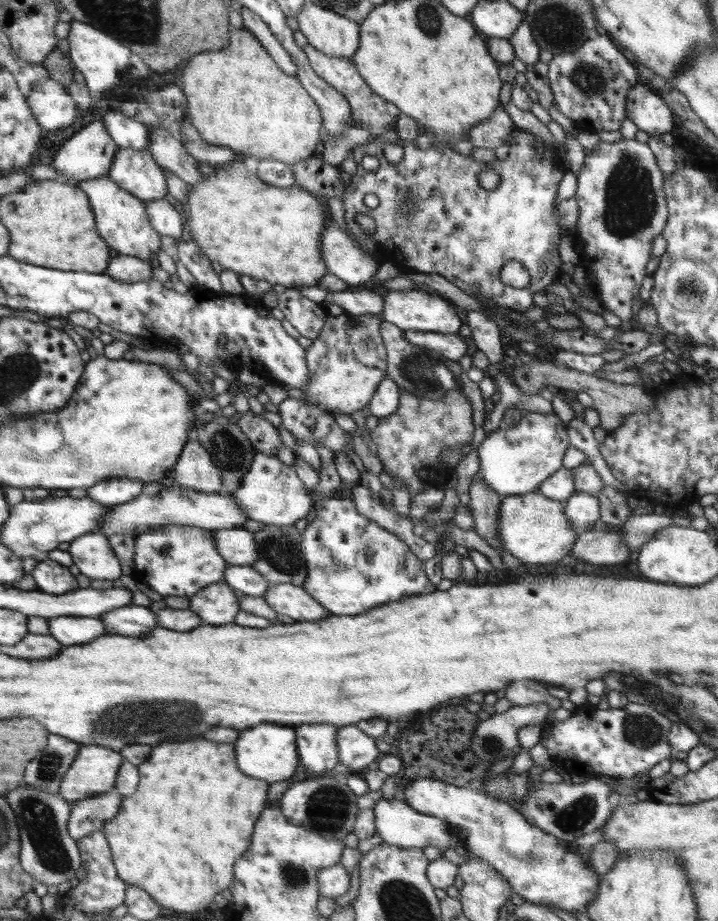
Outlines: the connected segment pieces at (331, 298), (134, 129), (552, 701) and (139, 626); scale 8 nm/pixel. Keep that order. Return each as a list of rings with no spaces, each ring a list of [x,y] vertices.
[[[350,288],[346,291],[327,291],[327,303],[338,304],[353,315],[378,315],[384,306],[384,295],[376,294],[375,291],[354,291]]]
[[[108,112],[104,114],[104,124],[112,128],[112,136],[116,136],[116,144],[124,146],[123,148],[135,148],[144,150],[148,148],[150,142],[150,131],[146,124],[137,120],[126,118],[121,112]]]
[[[518,680],[518,682],[510,684],[504,692],[504,698],[518,706],[528,706],[540,702],[547,704],[553,710],[561,706],[561,700],[550,695],[547,686],[540,686],[532,680]]]
[[[140,602],[108,612],[108,616],[100,615],[100,618],[108,620],[108,635],[138,636],[159,626],[158,616]]]

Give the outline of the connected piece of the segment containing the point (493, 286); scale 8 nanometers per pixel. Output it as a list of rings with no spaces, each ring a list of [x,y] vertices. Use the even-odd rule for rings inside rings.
[[[516,128],[508,138],[508,157],[481,163],[456,152],[449,144],[442,143],[430,132],[424,131],[414,140],[392,138],[404,149],[400,162],[392,163],[386,159],[383,151],[390,138],[380,134],[353,149],[352,158],[357,164],[357,171],[351,176],[343,194],[346,224],[354,226],[356,220],[365,233],[370,234],[370,240],[376,242],[381,259],[395,264],[401,273],[439,274],[452,284],[456,283],[460,290],[470,296],[477,292],[485,296],[487,302],[495,302],[498,306],[512,310],[523,312],[533,306],[533,294],[545,292],[546,286],[558,281],[562,273],[560,266],[563,262],[558,252],[561,225],[554,215],[554,210],[557,210],[554,204],[566,168],[559,154],[552,147],[547,148],[540,137]],[[366,156],[378,158],[380,165],[376,172],[362,167],[362,158]],[[485,168],[498,173],[499,183],[494,190],[480,186],[479,176]],[[511,260],[521,262],[528,270],[531,279],[526,288],[514,288],[500,282],[501,268]]]

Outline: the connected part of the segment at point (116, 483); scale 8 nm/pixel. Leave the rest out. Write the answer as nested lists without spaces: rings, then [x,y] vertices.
[[[130,477],[108,479],[87,489],[87,496],[100,504],[119,506],[138,498],[144,491],[144,486],[144,482]]]

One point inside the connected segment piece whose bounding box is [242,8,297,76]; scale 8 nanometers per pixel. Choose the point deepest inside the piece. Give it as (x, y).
(252, 22)

